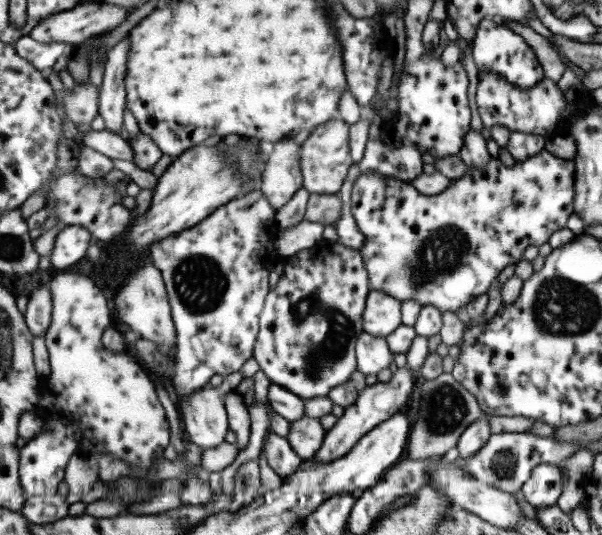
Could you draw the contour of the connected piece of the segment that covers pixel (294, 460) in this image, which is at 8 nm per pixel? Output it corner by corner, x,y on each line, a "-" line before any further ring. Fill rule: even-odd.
266,431
264,436
266,439
260,451
264,453
270,469
281,479
293,475
302,460
290,449
286,439
278,437
272,431

